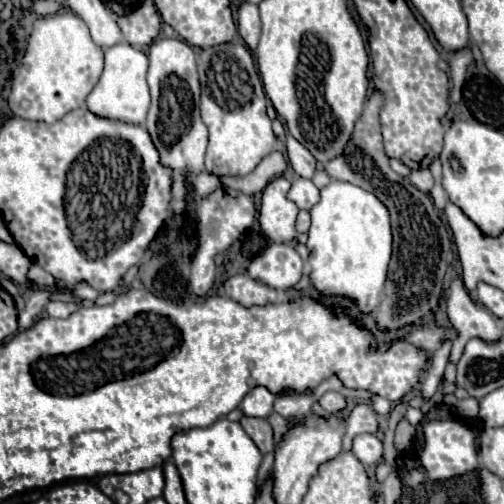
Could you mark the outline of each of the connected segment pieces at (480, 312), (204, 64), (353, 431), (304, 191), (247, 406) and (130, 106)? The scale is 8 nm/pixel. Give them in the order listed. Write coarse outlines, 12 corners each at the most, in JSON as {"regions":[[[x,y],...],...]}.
{"regions":[[[462,279],[448,287],[448,317],[456,329],[450,361],[466,341],[498,343],[494,317],[472,301]],[[242,41],[200,49],[206,171],[248,175],[274,151]],[[358,403],[346,421],[344,449],[358,433],[376,433],[380,417],[370,403]],[[296,179],[288,199],[300,209],[312,209],[320,191],[310,179]],[[258,385],[242,399],[240,409],[248,417],[272,413],[274,397]],[[128,43],[104,51],[86,99],[104,119],[144,125],[148,57]]]}

